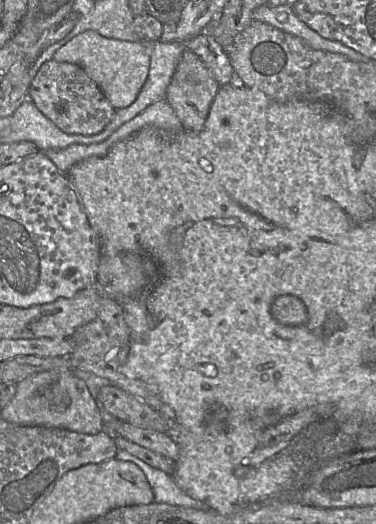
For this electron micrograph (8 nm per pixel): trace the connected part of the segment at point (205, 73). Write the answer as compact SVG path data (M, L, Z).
M186 49L175 69L164 100L167 101L180 119L183 129L198 133L203 130L209 114L210 106L220 88L212 72L206 67L201 58Z

